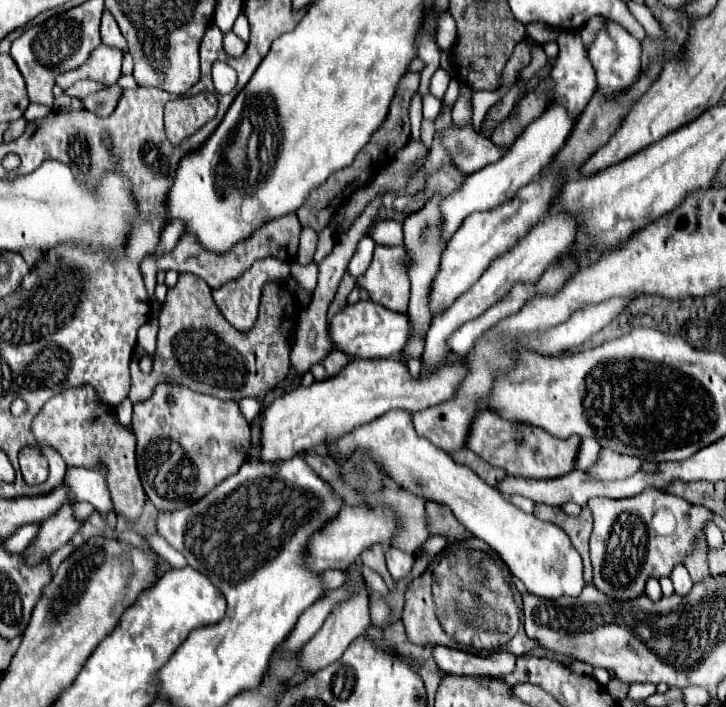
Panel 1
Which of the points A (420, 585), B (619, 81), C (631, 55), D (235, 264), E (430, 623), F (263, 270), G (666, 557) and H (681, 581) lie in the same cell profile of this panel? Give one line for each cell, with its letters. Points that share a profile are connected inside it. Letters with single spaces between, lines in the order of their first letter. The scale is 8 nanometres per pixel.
A E
B C
D
F
G
H

